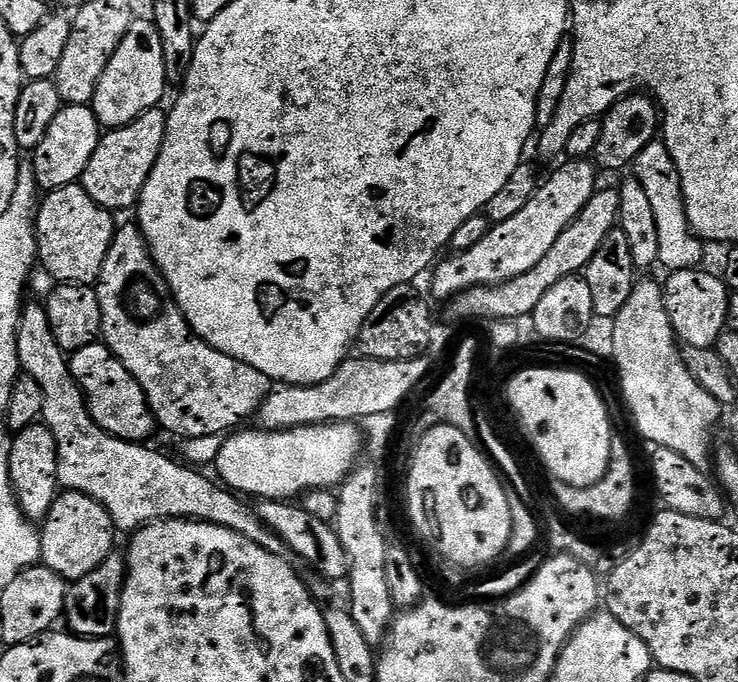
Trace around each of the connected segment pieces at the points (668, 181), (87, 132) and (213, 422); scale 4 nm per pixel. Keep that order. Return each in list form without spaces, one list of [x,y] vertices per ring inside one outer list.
[[[663,139],[652,140],[650,146],[646,146],[646,150],[642,150],[642,154],[638,154],[634,165],[634,177],[646,190],[646,195],[650,198],[651,209],[654,210],[654,216],[657,218],[659,263],[665,264],[668,272],[697,267],[704,256],[705,245],[693,232],[688,221],[680,175],[676,169],[674,158],[668,147],[664,145]]]
[[[64,104],[58,118],[50,122],[46,138],[42,138],[42,142],[31,153],[37,185],[41,189],[51,190],[77,183],[83,177],[86,166],[90,166],[90,158],[94,158],[94,150],[98,150],[101,135],[100,120],[89,105]]]
[[[121,223],[117,227],[106,254],[106,262],[102,262],[100,278],[94,287],[102,306],[100,330],[103,343],[108,345],[109,350],[120,359],[122,366],[126,366],[126,370],[130,370],[132,377],[142,386],[161,429],[165,428],[184,440],[206,438],[206,434],[224,436],[239,429],[243,420],[248,420],[251,416],[253,419],[264,405],[265,398],[274,391],[273,380],[262,374],[262,370],[254,370],[254,366],[246,366],[246,362],[238,362],[238,358],[230,358],[214,350],[196,335],[176,304],[159,266],[154,262],[139,223]]]

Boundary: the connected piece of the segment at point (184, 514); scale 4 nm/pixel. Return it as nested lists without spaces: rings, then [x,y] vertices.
[[[25,303],[24,310],[20,313],[20,329],[16,335],[16,341],[21,369],[32,376],[34,382],[38,382],[38,386],[42,386],[44,391],[42,420],[54,434],[54,442],[58,446],[58,478],[61,489],[81,492],[94,498],[94,502],[98,502],[104,507],[106,514],[110,514],[112,525],[121,533],[135,534],[156,520],[204,520],[207,524],[217,524],[250,538],[250,542],[262,546],[262,550],[270,550],[270,554],[283,556],[297,570],[305,567],[304,559],[280,539],[279,533],[261,518],[259,511],[248,505],[251,503],[247,499],[241,498],[231,488],[217,482],[211,475],[203,476],[200,473],[203,471],[179,459],[171,460],[170,457],[147,448],[149,446],[147,443],[120,440],[117,436],[102,430],[98,422],[94,422],[94,418],[88,413],[88,401],[84,399],[84,391],[81,390],[80,384],[72,373],[69,357],[54,338],[48,310],[43,303]]]

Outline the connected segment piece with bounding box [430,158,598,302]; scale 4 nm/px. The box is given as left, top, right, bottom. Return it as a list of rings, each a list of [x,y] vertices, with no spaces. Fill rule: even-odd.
[[[565,159],[557,172],[548,176],[548,181],[537,187],[534,198],[526,202],[525,208],[514,214],[514,218],[506,218],[506,222],[495,225],[482,242],[470,246],[470,250],[452,252],[449,260],[441,259],[431,269],[432,292],[444,302],[451,301],[453,296],[465,292],[468,288],[476,288],[480,284],[497,285],[507,280],[526,274],[526,270],[534,270],[542,258],[546,258],[550,246],[558,242],[558,234],[573,224],[578,214],[590,202],[590,198],[598,190],[596,172],[598,168],[591,159]]]

